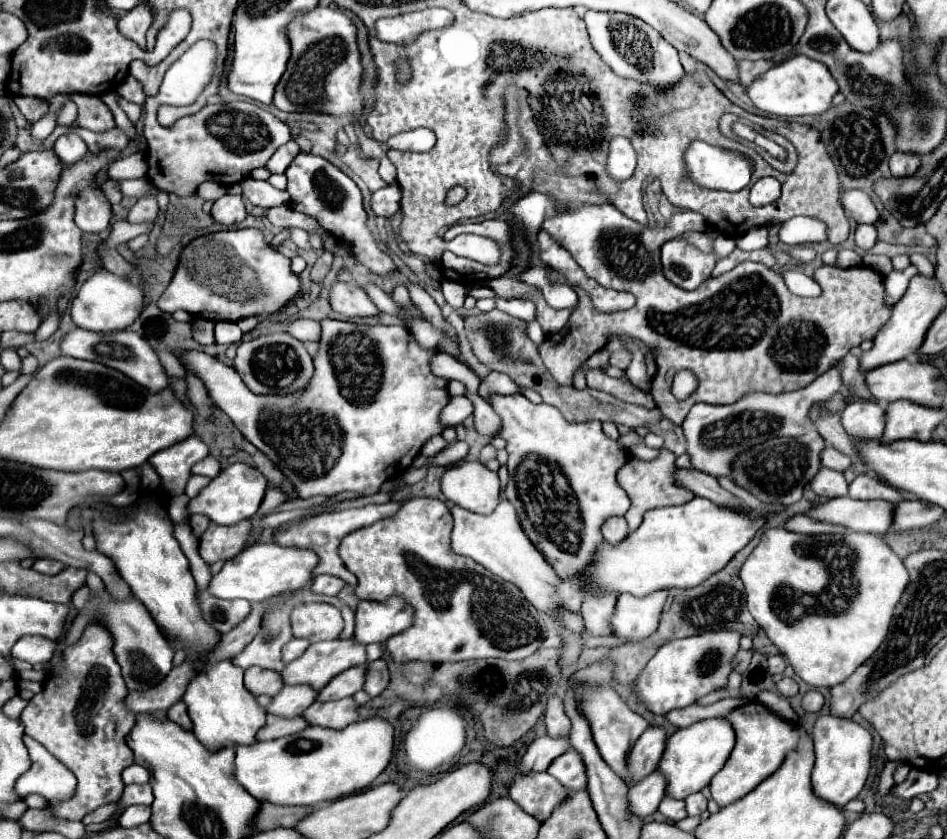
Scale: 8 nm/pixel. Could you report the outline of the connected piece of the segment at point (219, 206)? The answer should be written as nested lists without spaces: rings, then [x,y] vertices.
[[[226,194],[212,206],[212,216],[216,222],[222,222],[226,226],[236,226],[246,218],[246,208],[242,202],[242,196]]]

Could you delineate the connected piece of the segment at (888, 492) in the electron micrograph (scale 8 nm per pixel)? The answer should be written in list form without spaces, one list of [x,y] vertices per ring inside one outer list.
[[[862,474],[858,476],[852,484],[850,484],[850,498],[856,498],[856,500],[888,500],[888,502],[900,502],[902,496],[898,490],[894,490],[892,486],[868,476],[868,474]]]

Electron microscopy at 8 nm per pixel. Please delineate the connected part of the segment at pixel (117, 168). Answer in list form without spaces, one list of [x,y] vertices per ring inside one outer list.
[[[141,152],[134,153],[126,158],[114,161],[108,170],[109,178],[118,179],[139,179],[145,177],[148,171],[148,164]]]

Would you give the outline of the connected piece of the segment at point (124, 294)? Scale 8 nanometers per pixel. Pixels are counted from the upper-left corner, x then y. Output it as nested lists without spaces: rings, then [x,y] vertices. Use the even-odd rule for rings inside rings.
[[[104,268],[98,270],[94,276],[90,276],[84,286],[78,290],[74,302],[72,302],[72,322],[78,328],[92,330],[92,332],[116,332],[128,328],[142,312],[144,302],[144,290],[130,284],[128,280],[114,276],[112,272],[106,272]]]

